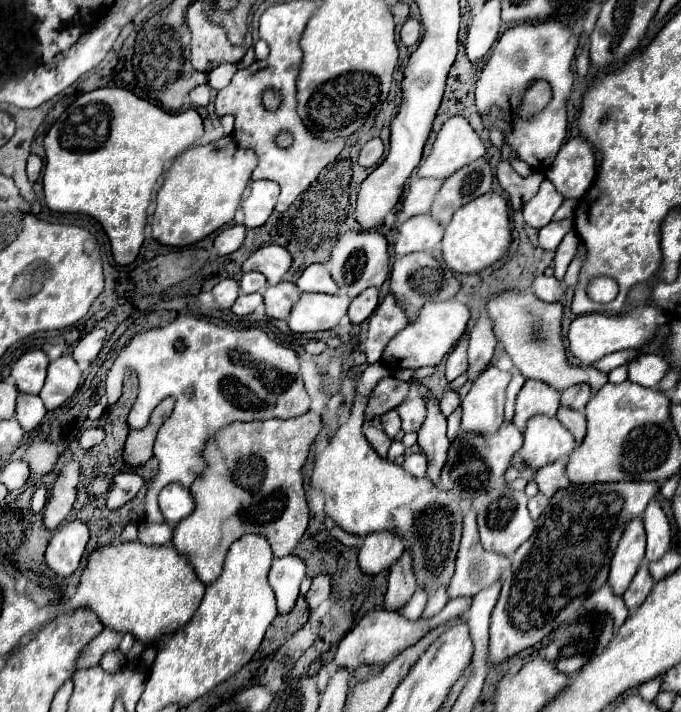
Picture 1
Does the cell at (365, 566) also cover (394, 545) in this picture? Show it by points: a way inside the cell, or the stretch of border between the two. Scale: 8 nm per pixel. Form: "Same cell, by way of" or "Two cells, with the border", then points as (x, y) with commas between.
Same cell, by way of (388, 557)

